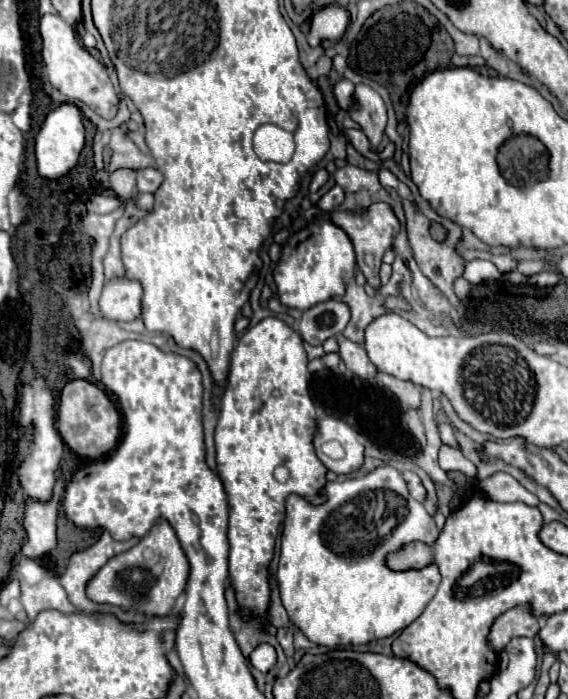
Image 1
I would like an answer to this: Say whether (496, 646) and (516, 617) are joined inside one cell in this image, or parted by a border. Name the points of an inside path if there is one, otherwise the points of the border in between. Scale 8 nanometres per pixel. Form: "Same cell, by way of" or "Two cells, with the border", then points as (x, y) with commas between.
Same cell, by way of (501, 632)

